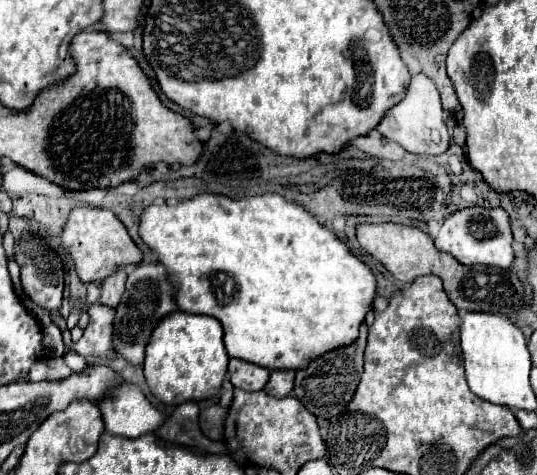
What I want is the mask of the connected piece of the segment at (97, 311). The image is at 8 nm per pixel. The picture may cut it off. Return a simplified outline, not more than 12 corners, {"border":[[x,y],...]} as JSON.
{"border":[[87,308],[91,322],[79,342],[62,331],[81,356],[115,358],[113,308]]}

